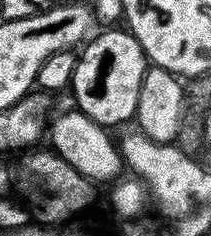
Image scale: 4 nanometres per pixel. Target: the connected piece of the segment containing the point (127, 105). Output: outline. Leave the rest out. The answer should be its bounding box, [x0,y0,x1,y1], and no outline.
[70,27,150,127]

